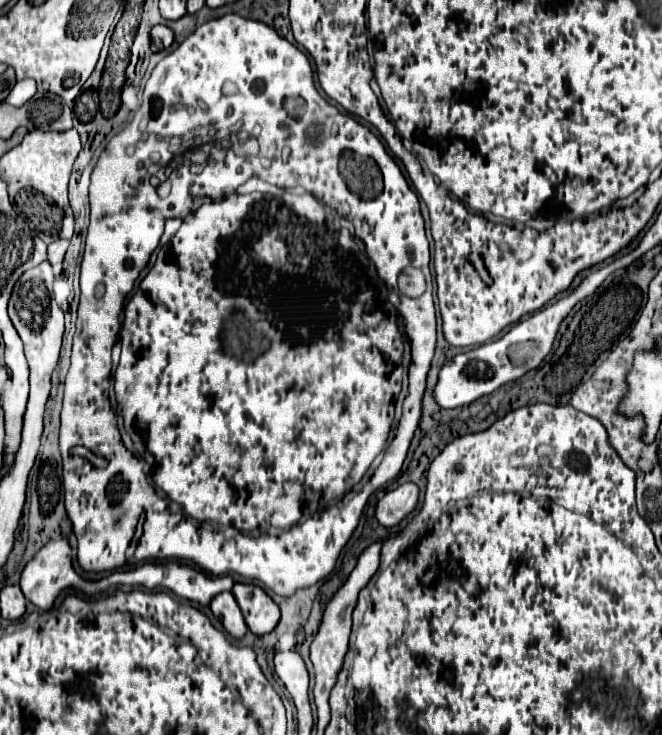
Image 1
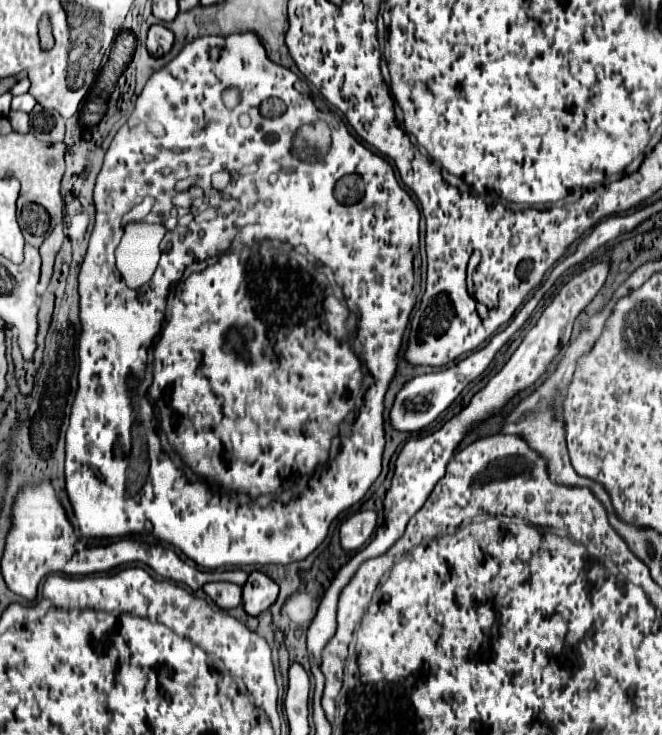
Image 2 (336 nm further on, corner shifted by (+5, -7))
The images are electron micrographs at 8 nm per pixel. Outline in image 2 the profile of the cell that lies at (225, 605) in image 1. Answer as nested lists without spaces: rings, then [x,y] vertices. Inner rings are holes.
[[[211,582],[211,584],[205,584],[203,590],[223,610],[235,608],[241,602],[241,586],[231,582]]]

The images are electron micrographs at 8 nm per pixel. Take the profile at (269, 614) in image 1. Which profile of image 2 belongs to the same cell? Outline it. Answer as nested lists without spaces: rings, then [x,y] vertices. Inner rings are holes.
[[[251,572],[247,584],[243,586],[243,600],[245,612],[251,616],[259,616],[265,612],[279,594],[279,586],[263,572]]]

